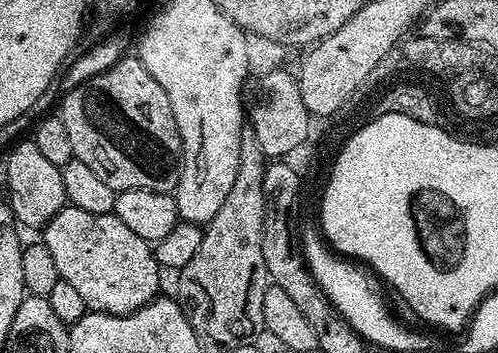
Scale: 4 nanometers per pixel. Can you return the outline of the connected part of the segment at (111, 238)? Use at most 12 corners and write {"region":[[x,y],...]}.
{"region":[[66,204],[43,227],[90,311],[158,297],[154,247],[114,213]]}

